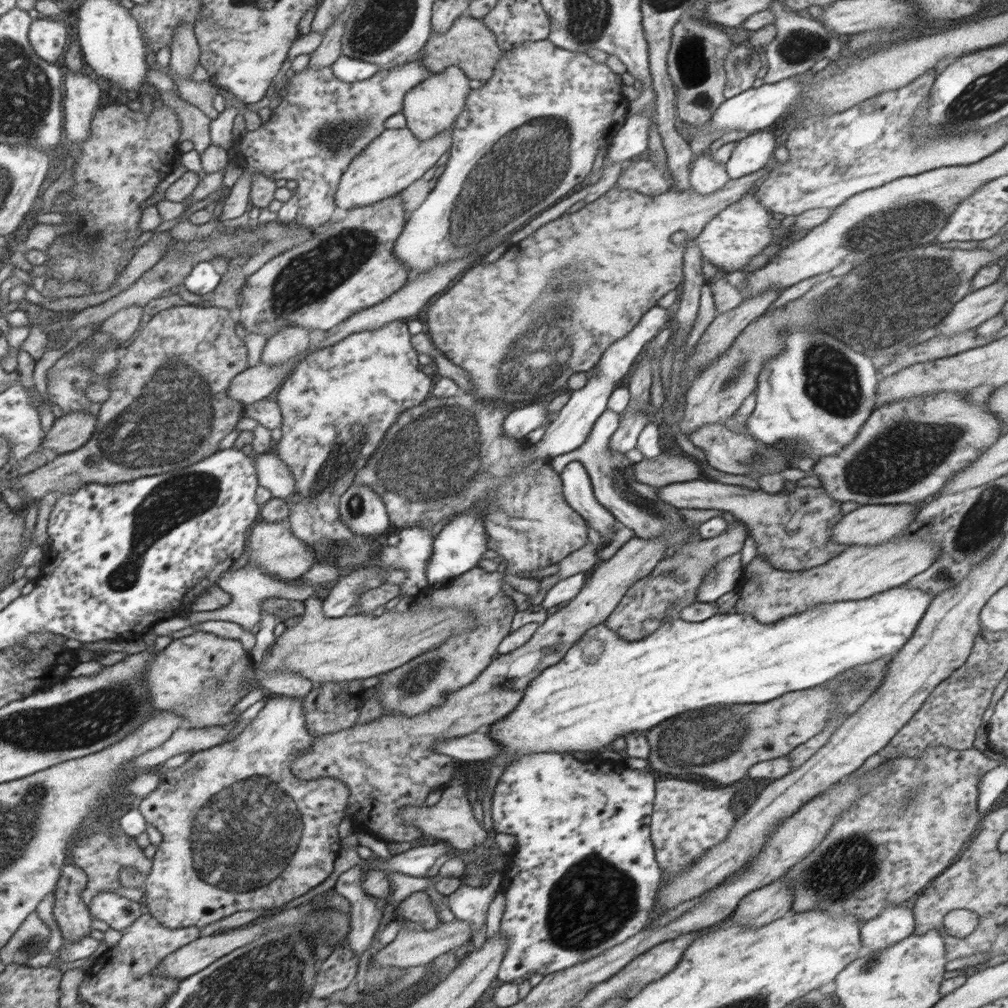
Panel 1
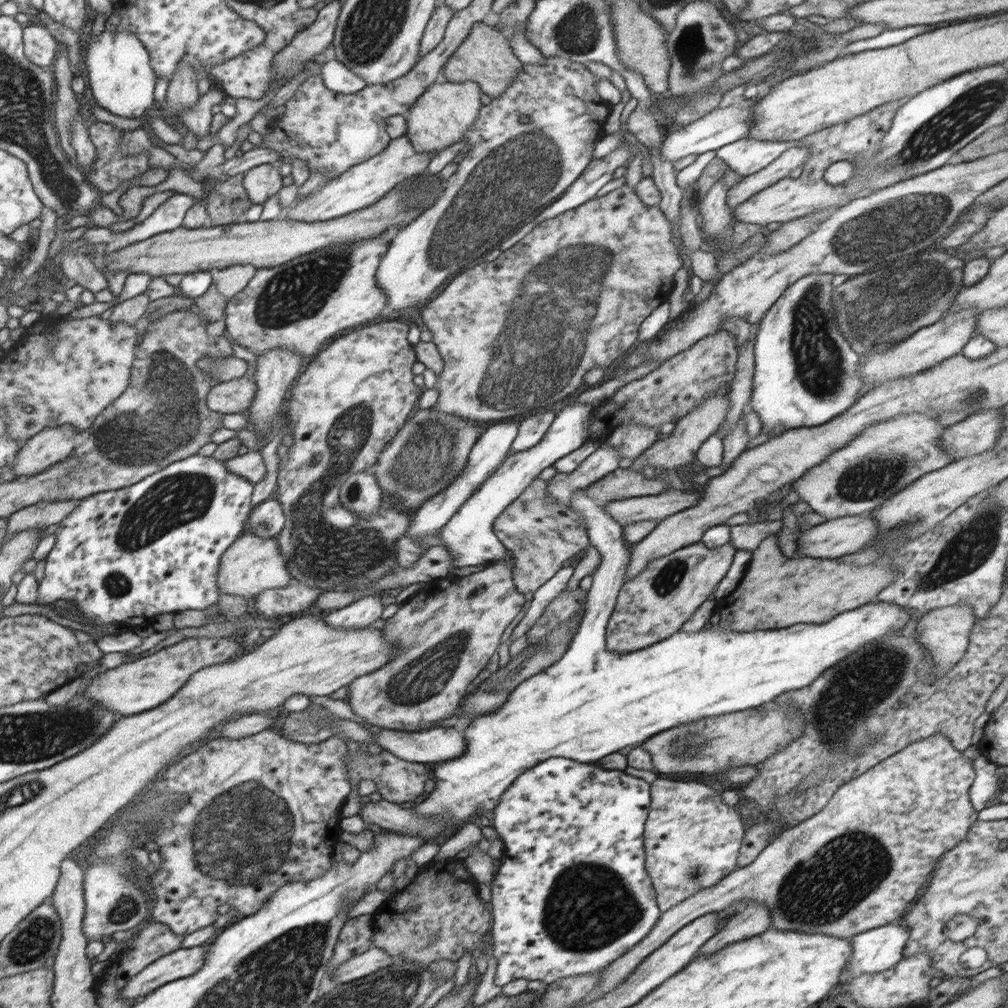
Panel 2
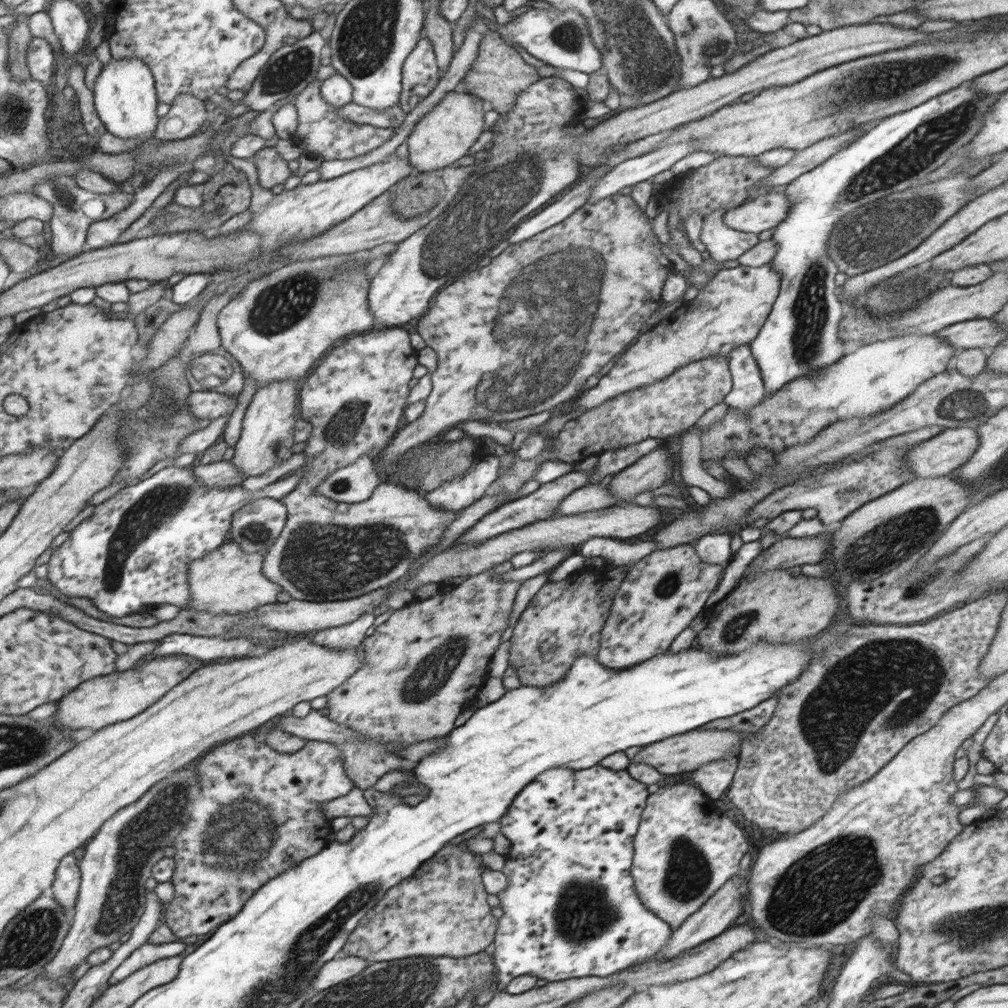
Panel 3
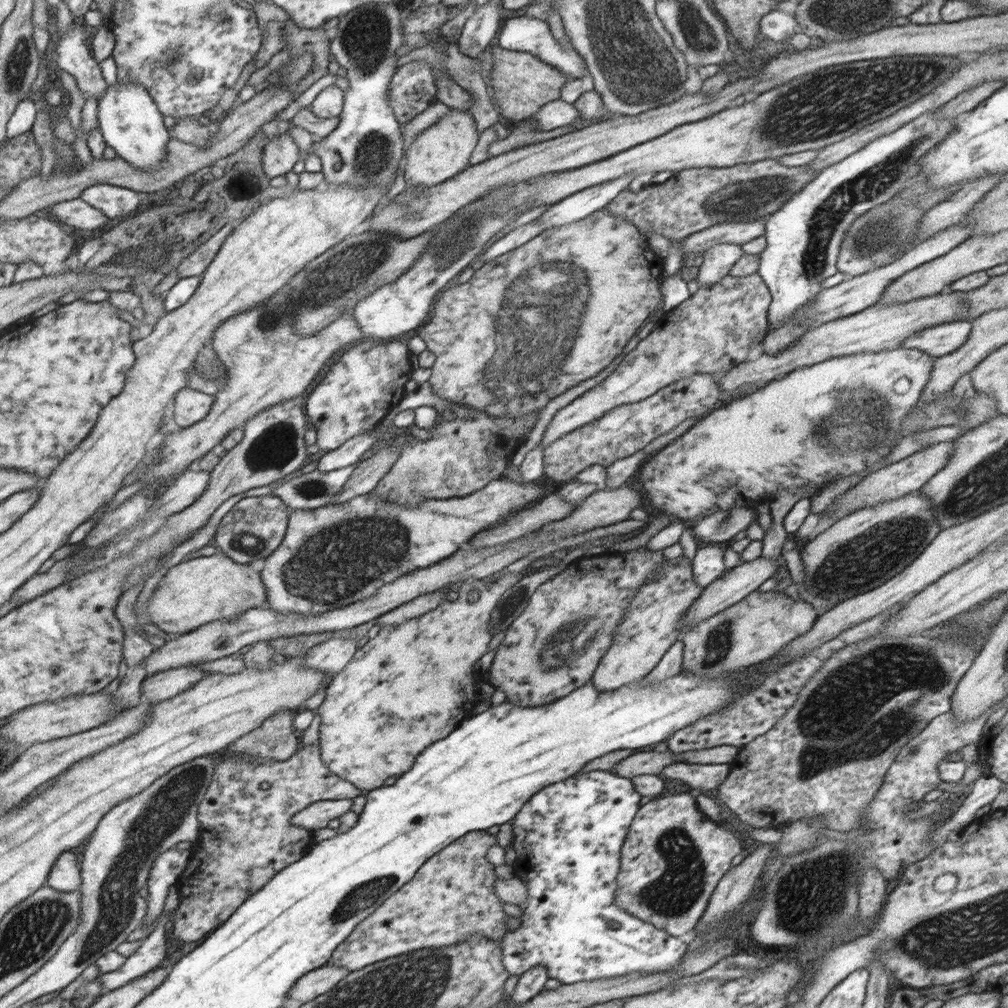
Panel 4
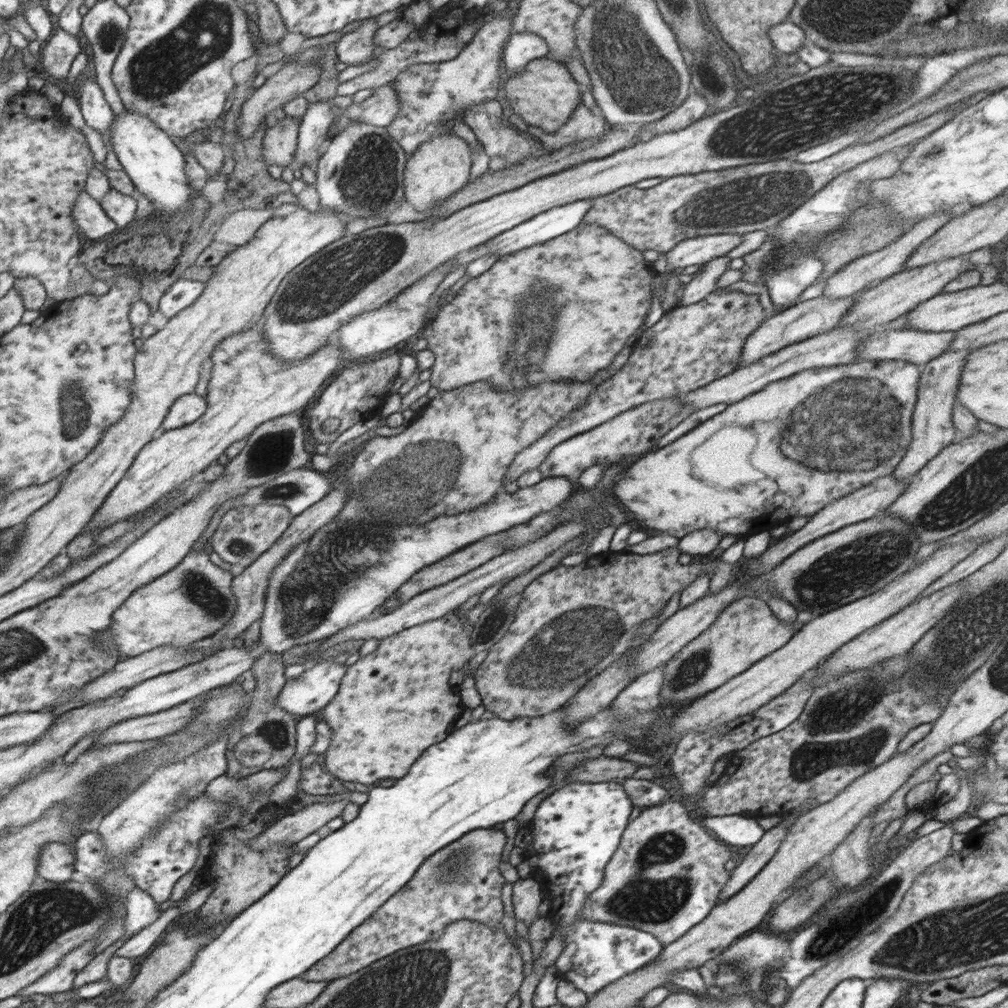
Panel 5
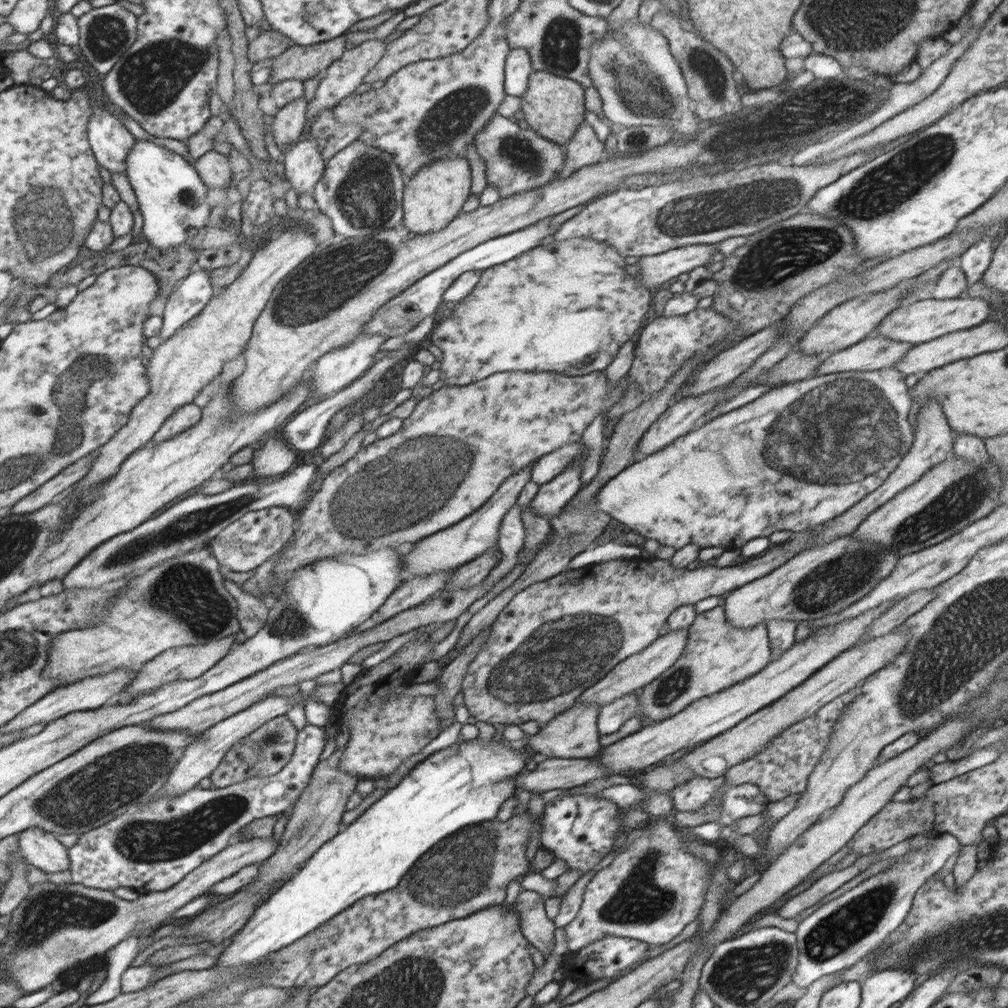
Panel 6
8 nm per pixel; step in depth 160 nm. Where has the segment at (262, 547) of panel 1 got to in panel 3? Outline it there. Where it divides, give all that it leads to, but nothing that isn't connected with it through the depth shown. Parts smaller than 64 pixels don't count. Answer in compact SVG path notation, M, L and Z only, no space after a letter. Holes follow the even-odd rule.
M226 542L212 554L192 562L189 566L189 596L188 604L182 608L205 610L212 614L237 614L249 612L265 604L276 603L276 595L283 588L275 582L270 582L262 574L264 554L246 553L242 546Z

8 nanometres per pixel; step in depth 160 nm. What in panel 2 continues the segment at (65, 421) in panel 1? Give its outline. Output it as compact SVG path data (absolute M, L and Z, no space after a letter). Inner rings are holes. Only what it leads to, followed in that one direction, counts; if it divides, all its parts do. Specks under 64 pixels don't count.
M70 424L44 429L29 439L17 453L12 470L18 478L44 473L50 466L59 464L74 454L74 437L81 433Z

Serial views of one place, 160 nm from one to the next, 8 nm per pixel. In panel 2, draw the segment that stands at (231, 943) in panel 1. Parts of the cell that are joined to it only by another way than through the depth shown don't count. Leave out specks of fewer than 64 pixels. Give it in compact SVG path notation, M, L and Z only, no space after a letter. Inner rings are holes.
M196 946L195 948L180 948L170 955L150 963L136 978L132 978L121 988L120 997L124 1000L135 1000L145 997L164 984L178 979L185 979L194 974L204 963L210 946Z

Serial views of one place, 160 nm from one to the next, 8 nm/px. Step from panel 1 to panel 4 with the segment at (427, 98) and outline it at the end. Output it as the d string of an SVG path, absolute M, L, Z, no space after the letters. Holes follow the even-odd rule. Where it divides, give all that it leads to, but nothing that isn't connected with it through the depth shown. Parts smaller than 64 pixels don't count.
M451 108L451 111L441 116L436 124L422 131L405 151L403 172L407 186L436 186L466 170L470 166L470 156L476 148L478 137L479 134L471 111Z

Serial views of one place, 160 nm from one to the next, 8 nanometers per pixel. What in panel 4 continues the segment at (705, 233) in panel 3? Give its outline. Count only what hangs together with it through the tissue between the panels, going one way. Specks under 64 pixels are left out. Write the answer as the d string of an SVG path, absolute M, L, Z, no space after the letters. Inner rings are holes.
M717 244L702 254L704 261L699 266L697 283L699 287L712 286L720 282L745 252L740 244Z

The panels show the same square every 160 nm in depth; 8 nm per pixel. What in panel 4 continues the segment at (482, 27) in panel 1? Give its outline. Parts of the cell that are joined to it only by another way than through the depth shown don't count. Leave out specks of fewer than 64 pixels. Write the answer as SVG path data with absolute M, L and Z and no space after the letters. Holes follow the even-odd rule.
M499 45L492 49L492 62L493 67L488 79L492 81L488 84L489 91L500 116L513 124L535 116L545 104L560 99L563 86L570 80L565 74L544 64L530 53L506 50Z

